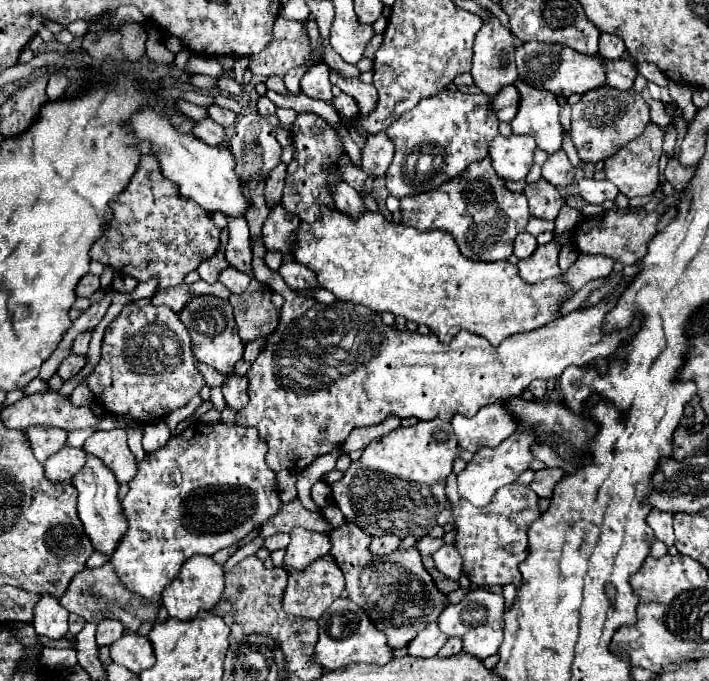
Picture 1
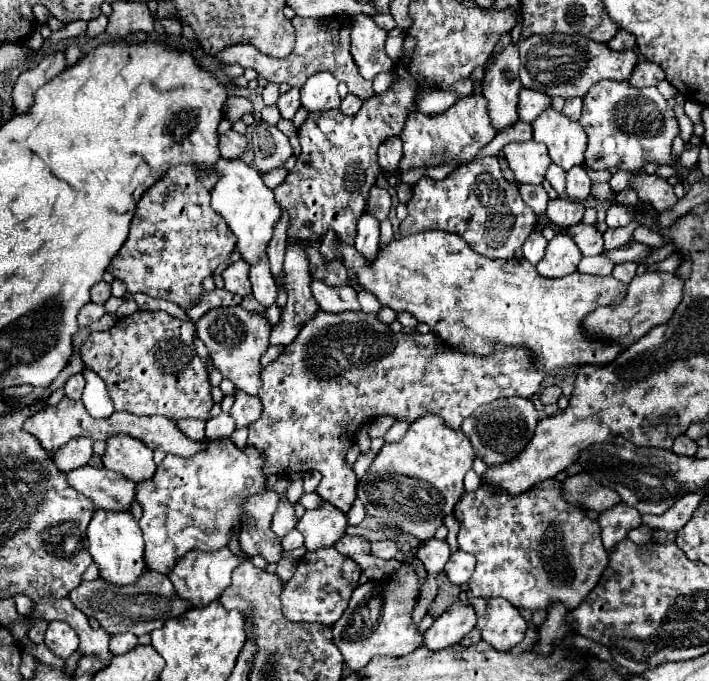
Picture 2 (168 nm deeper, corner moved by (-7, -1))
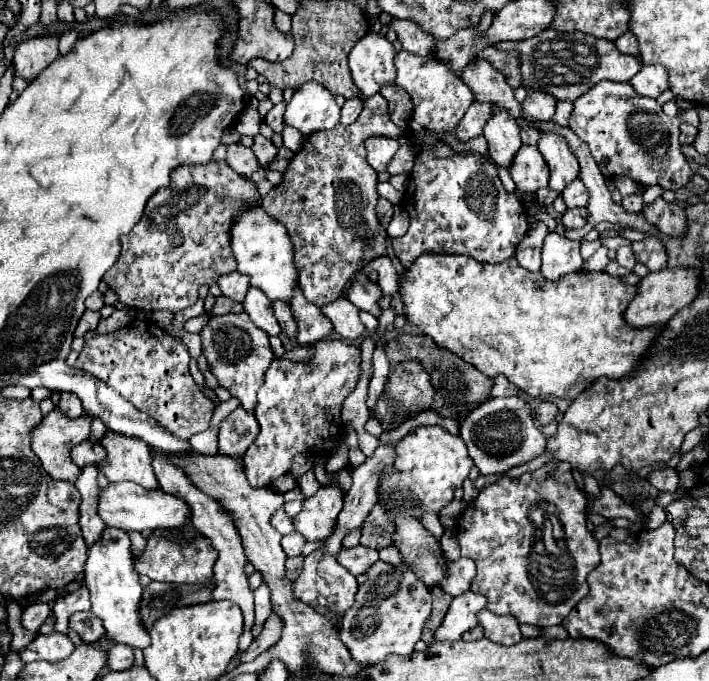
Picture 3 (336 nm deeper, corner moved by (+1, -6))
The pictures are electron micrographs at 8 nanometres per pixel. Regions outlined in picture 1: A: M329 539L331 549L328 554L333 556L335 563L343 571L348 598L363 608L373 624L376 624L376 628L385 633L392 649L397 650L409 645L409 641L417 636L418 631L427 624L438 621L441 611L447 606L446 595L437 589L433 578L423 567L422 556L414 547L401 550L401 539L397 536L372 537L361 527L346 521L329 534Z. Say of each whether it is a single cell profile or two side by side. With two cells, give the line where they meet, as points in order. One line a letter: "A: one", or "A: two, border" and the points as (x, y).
A: two, border (372, 537), (369, 542), (369, 549), (378, 555), (398, 549)

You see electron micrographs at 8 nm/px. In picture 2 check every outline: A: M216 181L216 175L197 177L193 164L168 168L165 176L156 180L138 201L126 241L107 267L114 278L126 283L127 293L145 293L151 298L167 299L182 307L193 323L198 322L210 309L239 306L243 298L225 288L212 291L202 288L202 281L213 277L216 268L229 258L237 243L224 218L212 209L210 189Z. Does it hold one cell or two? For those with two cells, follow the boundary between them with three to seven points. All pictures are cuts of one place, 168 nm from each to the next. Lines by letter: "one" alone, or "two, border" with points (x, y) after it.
A: two, border (203, 290), (199, 297), (185, 310)

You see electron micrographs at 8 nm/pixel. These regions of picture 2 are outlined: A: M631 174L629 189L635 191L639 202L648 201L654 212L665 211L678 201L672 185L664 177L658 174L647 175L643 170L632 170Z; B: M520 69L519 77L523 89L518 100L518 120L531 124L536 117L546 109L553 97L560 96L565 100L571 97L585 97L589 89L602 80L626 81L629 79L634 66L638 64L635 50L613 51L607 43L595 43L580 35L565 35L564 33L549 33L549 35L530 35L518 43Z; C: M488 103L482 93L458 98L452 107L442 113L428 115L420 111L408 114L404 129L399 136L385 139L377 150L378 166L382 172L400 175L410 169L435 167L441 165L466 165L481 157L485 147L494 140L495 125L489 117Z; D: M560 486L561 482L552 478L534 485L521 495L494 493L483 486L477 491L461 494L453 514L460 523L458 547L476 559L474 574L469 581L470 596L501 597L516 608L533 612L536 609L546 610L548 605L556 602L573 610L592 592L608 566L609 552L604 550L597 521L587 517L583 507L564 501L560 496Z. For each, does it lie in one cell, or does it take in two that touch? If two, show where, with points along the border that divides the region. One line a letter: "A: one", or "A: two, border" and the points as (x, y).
A: one
B: two, border (523, 88), (526, 87), (544, 92), (551, 98)
C: two, border (399, 135), (402, 143), (402, 154), (396, 165), (396, 172)
D: one

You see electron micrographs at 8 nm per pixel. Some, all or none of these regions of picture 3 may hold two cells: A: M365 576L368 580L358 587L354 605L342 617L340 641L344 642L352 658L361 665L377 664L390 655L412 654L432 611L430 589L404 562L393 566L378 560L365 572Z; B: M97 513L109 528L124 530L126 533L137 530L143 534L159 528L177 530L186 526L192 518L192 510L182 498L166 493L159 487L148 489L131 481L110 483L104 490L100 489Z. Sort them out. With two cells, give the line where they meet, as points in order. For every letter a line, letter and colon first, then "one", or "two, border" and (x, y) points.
A: one
B: one

